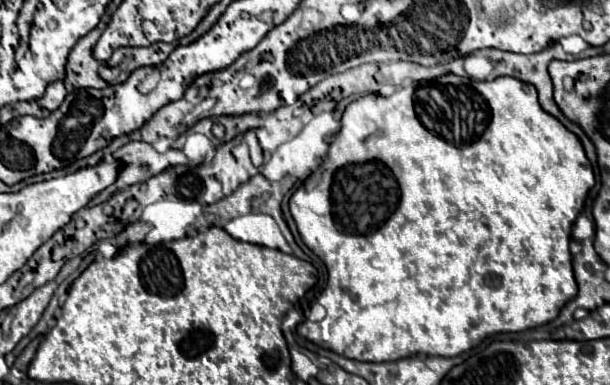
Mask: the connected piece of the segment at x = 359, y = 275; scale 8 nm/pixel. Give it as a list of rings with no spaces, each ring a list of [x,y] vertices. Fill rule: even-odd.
[[[446,74],[432,82],[414,82],[388,98],[380,94],[362,96],[346,106],[340,122],[342,128],[330,144],[324,164],[290,198],[290,212],[304,244],[328,270],[328,284],[317,299],[326,308],[326,318],[322,322],[302,322],[297,329],[300,336],[360,362],[390,362],[420,352],[427,356],[458,356],[492,334],[522,332],[554,320],[560,308],[576,296],[578,286],[572,274],[569,243],[572,224],[582,210],[588,190],[594,186],[594,172],[576,134],[540,108],[534,86],[516,78],[480,82]],[[452,102],[454,110],[448,110],[446,104]]]

